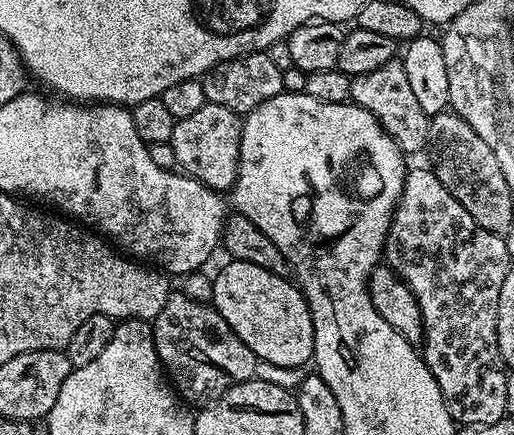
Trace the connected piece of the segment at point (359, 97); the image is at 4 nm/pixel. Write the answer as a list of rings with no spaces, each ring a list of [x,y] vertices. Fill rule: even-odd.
[[[403,61],[387,62],[374,72],[366,72],[352,79],[350,92],[352,93],[351,101],[370,111],[405,155],[412,156],[427,147],[430,116],[422,112],[422,107],[418,105],[418,100],[414,97],[414,91],[410,88],[410,80],[406,77]]]

